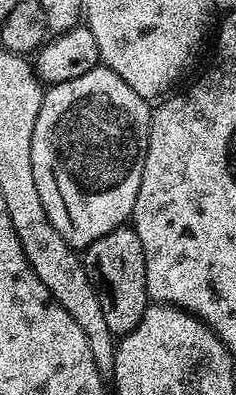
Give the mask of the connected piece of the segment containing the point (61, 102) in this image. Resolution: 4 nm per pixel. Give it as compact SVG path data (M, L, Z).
M101 64L84 72L84 76L76 76L76 80L55 82L43 93L40 116L36 116L36 128L32 132L32 177L36 179L36 192L40 192L40 200L44 204L44 212L48 212L48 220L52 228L56 228L56 232L60 232L60 236L64 236L64 240L74 247L75 251L85 251L86 247L100 240L100 236L108 236L108 232L125 226L131 221L136 204L136 192L140 192L140 180L148 152L151 113L152 106L147 99L136 96L136 92L132 92L132 88L128 88L128 84L124 84L124 80L116 76L116 72Z

